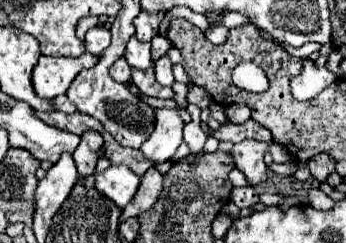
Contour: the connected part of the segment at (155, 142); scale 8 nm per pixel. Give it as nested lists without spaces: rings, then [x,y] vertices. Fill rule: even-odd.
[[[161,107],[155,111],[157,123],[153,135],[141,145],[141,151],[147,159],[155,163],[171,161],[177,147],[183,143],[183,119],[177,109]]]

